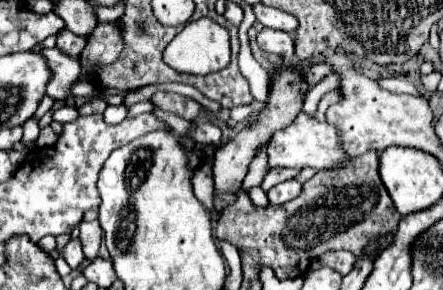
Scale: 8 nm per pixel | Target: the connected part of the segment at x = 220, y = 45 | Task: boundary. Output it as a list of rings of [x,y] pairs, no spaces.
[[[198,19],[194,23],[188,23],[178,37],[174,37],[163,52],[166,65],[174,67],[180,73],[194,73],[194,75],[206,75],[216,73],[230,61],[230,37],[224,27],[210,19]]]

